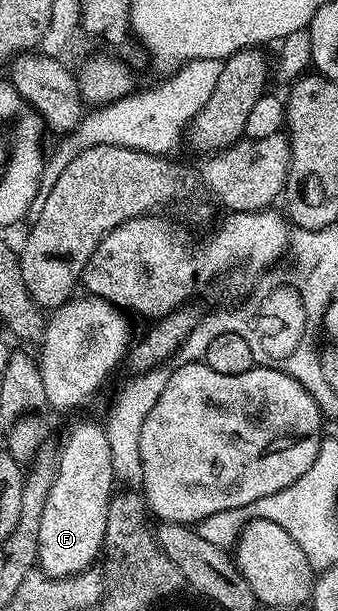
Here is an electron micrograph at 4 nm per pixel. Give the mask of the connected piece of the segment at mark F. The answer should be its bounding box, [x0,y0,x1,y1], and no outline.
[37,421,116,578]

